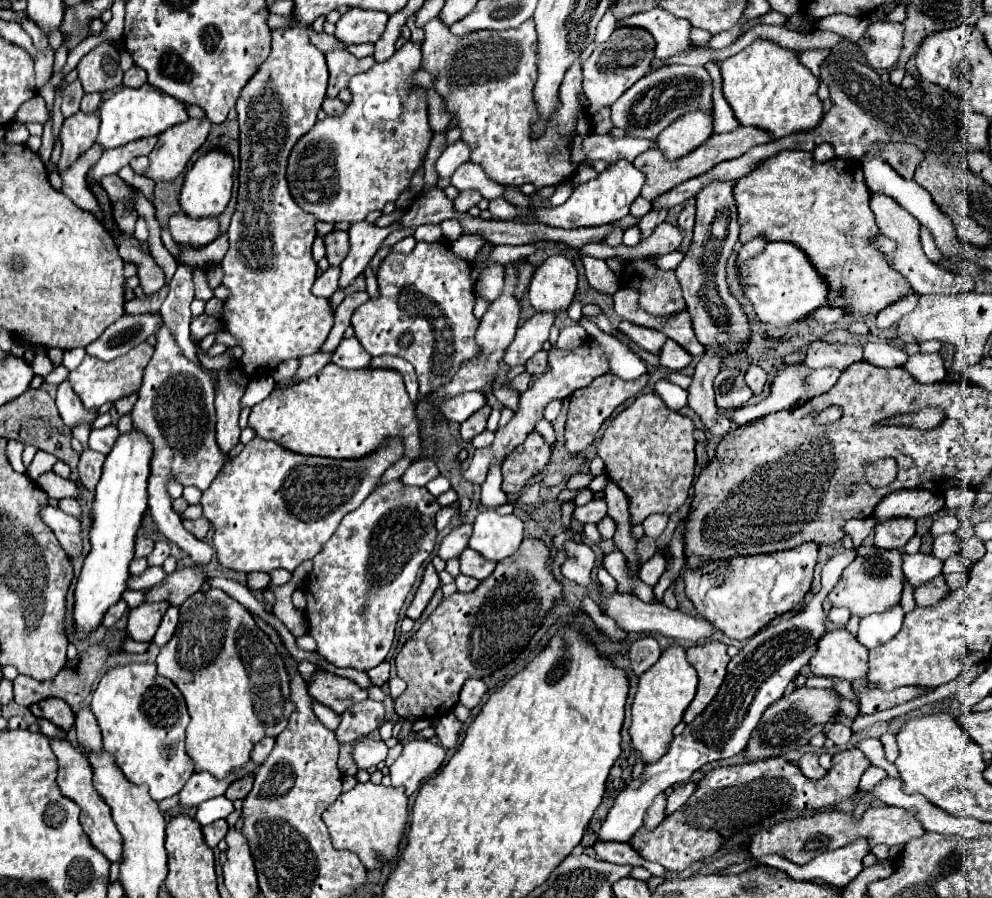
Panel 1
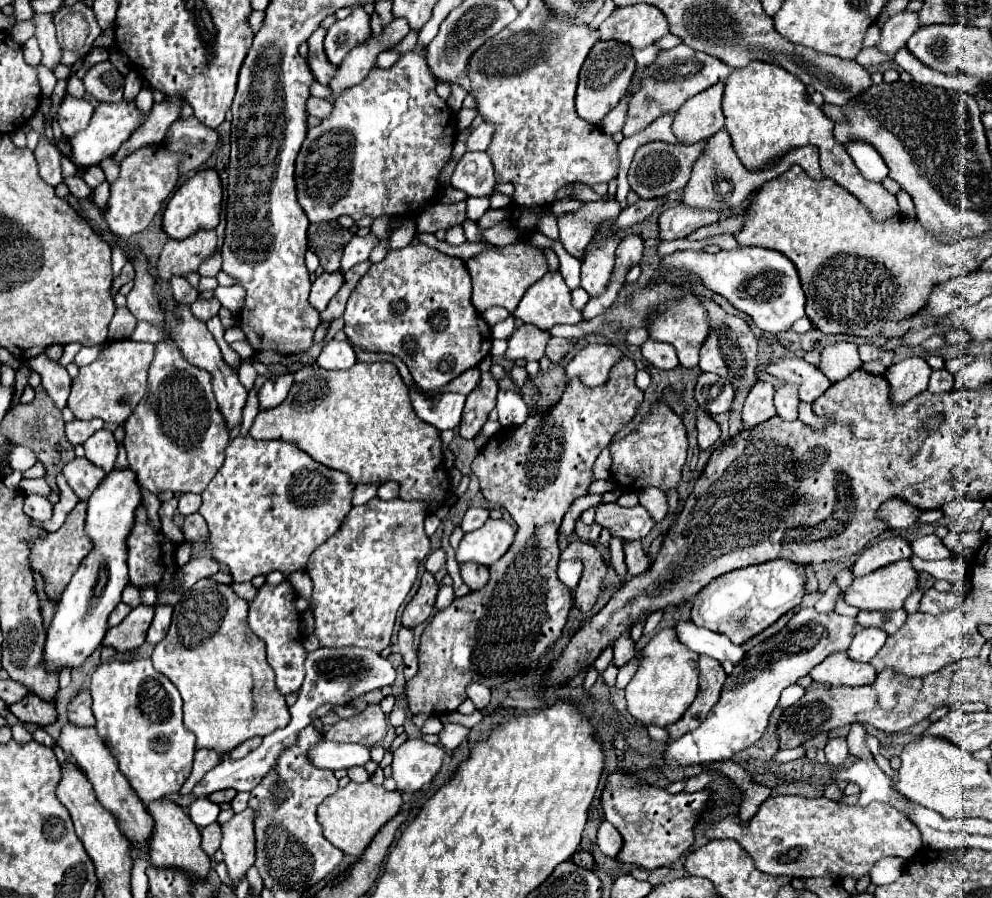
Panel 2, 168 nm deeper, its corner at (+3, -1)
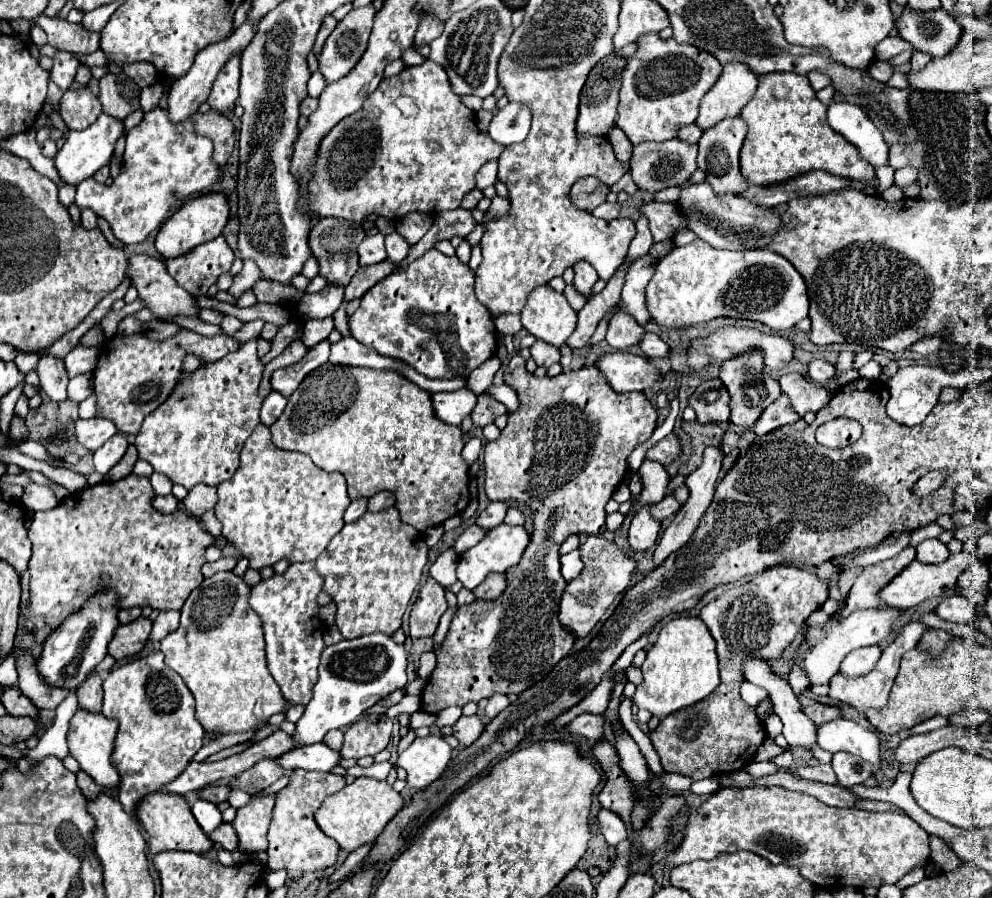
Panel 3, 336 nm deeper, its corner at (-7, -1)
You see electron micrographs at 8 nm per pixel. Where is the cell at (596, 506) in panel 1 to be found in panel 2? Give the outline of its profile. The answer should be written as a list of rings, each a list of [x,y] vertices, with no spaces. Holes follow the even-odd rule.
[[[599,503],[595,511],[595,523],[609,529],[613,537],[624,540],[641,539],[655,525],[641,505],[627,509],[617,503]]]

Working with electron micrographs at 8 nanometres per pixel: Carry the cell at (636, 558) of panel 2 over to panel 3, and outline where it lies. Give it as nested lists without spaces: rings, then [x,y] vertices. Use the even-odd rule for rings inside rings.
[[[643,505],[631,519],[629,525],[629,545],[633,551],[647,551],[655,547],[657,537],[659,537],[659,521],[651,517],[651,505]]]

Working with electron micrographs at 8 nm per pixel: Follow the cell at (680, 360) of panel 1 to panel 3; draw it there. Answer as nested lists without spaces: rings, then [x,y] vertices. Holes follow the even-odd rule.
[[[645,333],[641,343],[639,343],[639,349],[643,351],[643,355],[647,357],[667,357],[669,355],[669,347],[655,335],[655,333]]]

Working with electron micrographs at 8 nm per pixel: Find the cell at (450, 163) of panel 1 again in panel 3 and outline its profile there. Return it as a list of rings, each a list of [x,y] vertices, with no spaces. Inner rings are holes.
[[[509,101],[503,109],[499,109],[491,121],[489,137],[501,145],[521,143],[531,127],[531,109],[527,105]]]

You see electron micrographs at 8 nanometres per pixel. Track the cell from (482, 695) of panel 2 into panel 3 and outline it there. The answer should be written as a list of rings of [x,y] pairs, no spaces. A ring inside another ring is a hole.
[[[493,695],[493,697],[489,699],[487,707],[485,707],[485,713],[487,713],[487,717],[493,719],[493,717],[499,715],[507,705],[509,705],[509,699],[507,699],[505,695]]]

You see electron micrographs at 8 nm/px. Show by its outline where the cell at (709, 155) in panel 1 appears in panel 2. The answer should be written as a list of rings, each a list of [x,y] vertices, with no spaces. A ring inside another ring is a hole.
[[[705,141],[693,143],[693,145],[669,145],[669,143],[649,143],[637,149],[631,169],[629,169],[629,185],[631,189],[641,197],[641,199],[653,199],[653,197],[663,197],[667,193],[679,191],[687,185],[693,163],[705,153]]]

